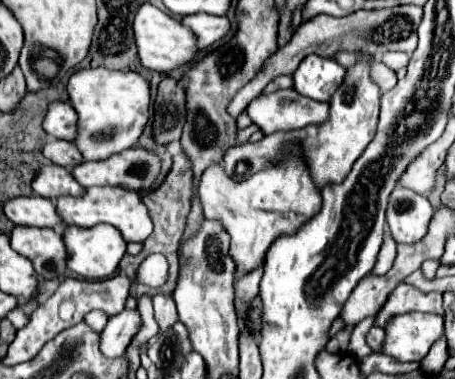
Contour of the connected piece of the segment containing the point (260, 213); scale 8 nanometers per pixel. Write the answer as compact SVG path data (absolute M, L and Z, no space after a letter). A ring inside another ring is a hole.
M287 153L279 165L263 169L237 185L229 185L229 177L221 165L211 165L201 177L199 197L205 217L217 219L229 233L229 253L235 261L237 277L251 273L251 269L259 269L265 263L271 241L283 233L293 233L293 229L299 229L299 225L311 219L321 205L321 195L299 153Z

